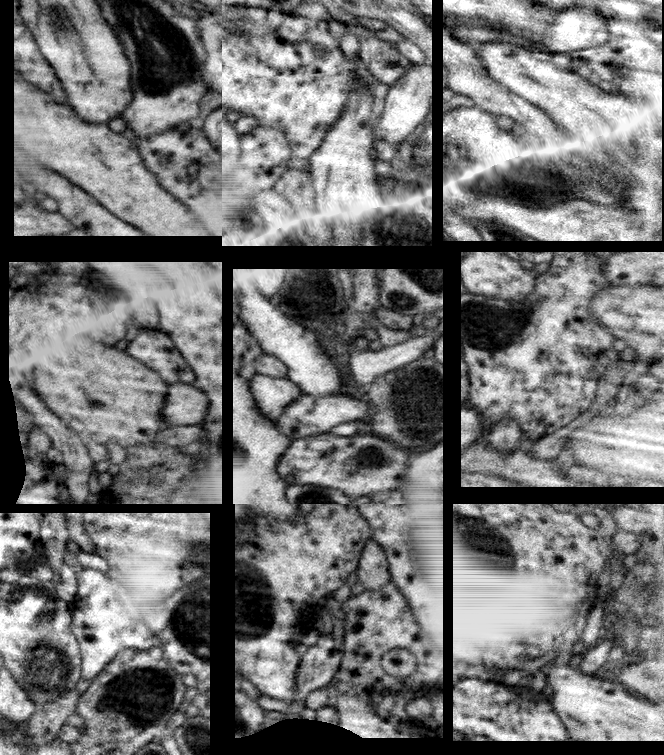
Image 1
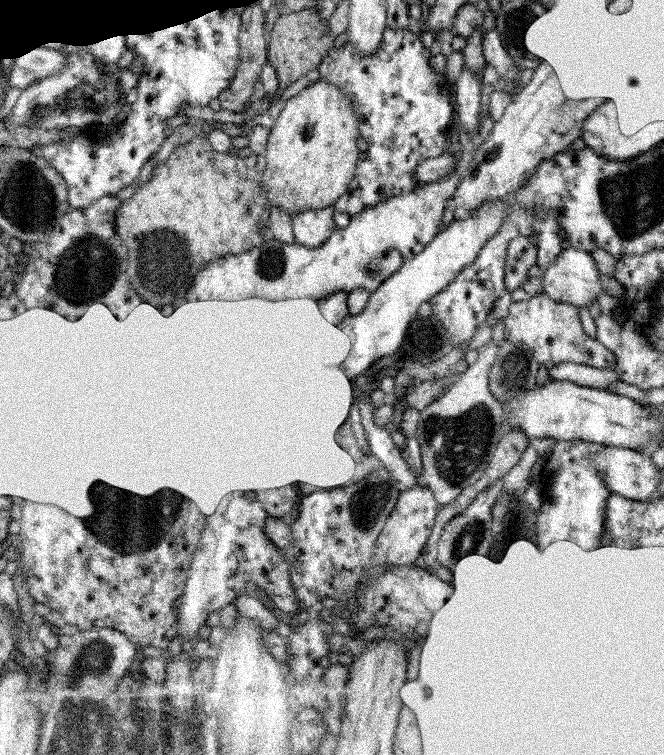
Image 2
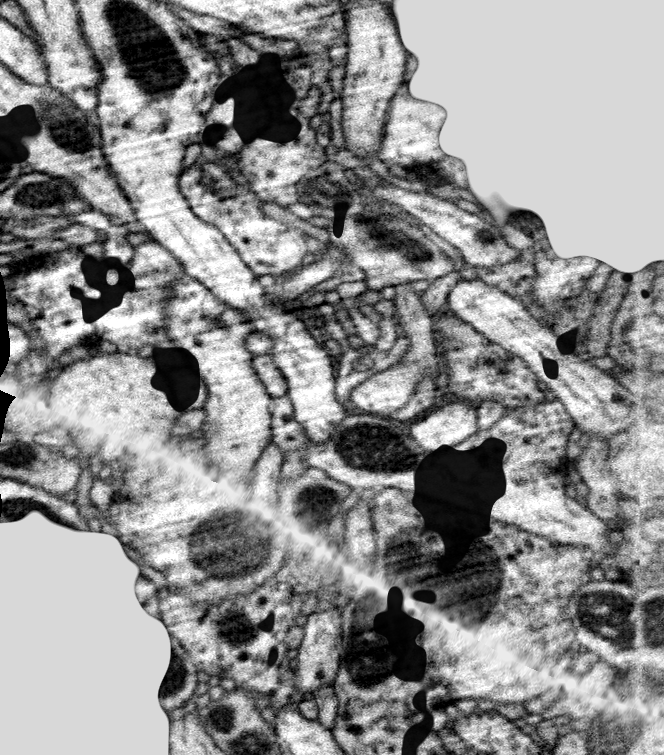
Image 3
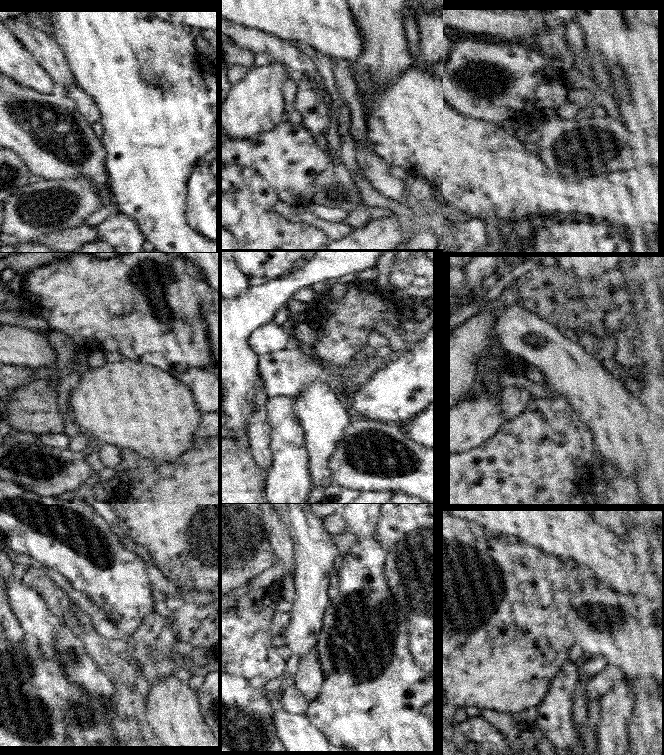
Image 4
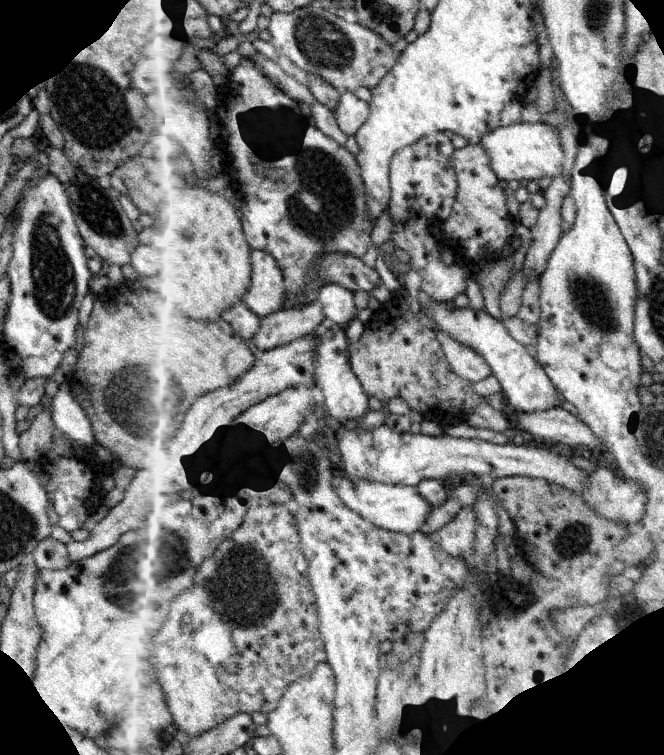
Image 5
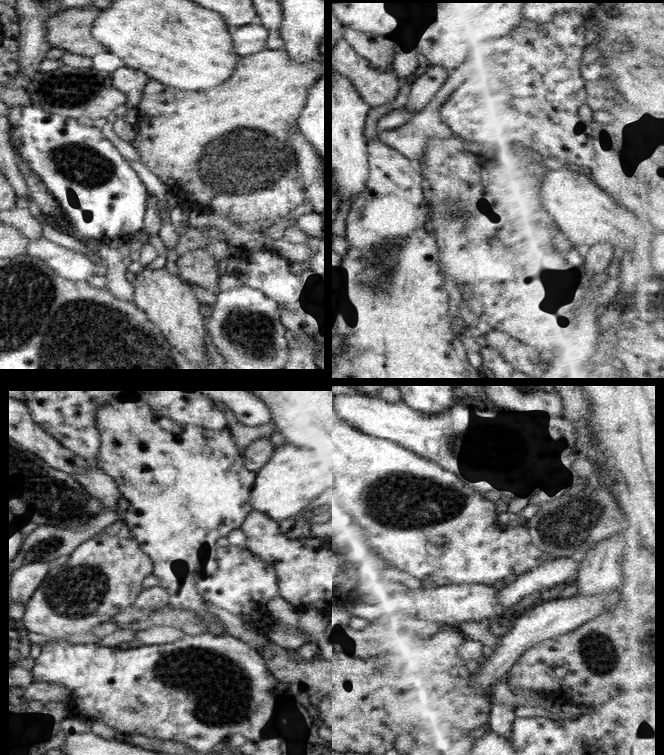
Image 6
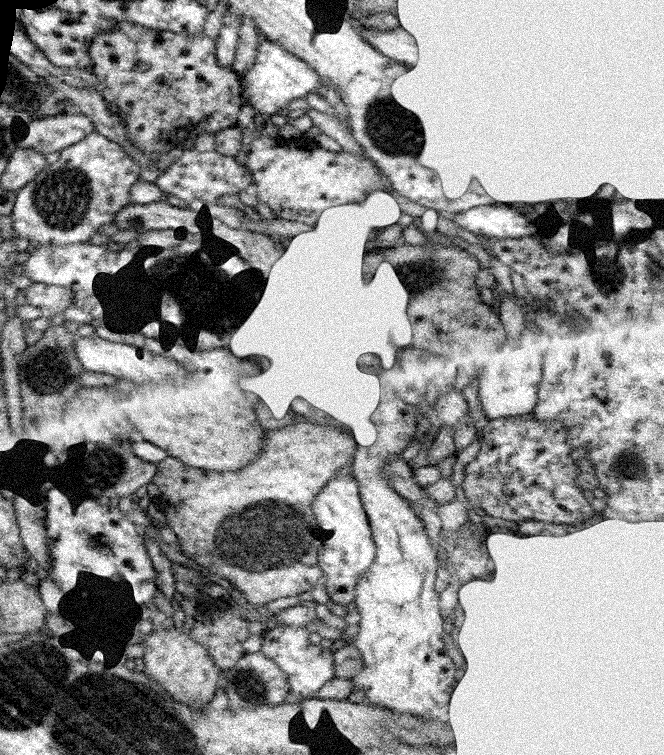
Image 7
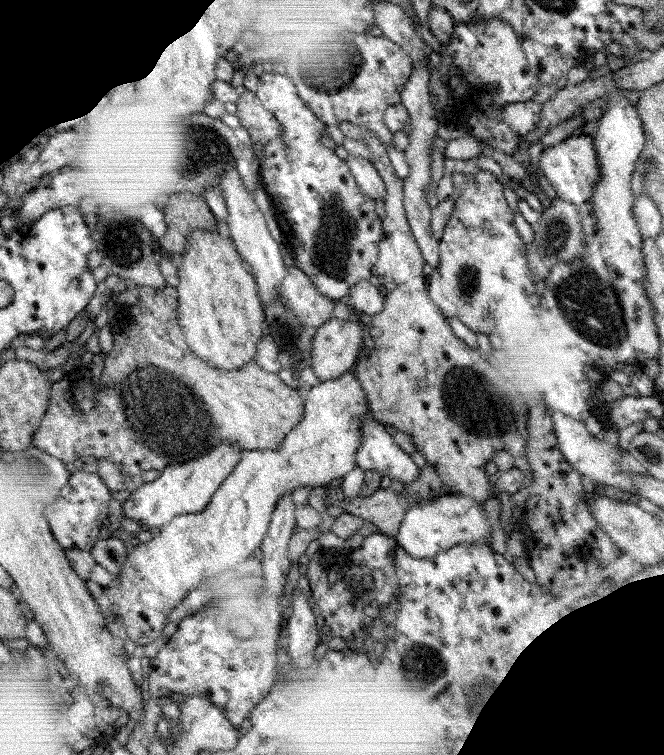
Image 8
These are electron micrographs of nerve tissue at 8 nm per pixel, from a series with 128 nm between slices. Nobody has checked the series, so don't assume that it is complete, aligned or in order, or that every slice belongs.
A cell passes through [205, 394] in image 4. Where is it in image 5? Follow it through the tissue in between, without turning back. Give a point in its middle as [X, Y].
[265, 297]

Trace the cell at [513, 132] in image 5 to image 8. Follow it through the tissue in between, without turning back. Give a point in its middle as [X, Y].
[571, 165]

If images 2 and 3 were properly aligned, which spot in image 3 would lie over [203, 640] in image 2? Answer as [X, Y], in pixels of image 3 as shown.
[586, 507]

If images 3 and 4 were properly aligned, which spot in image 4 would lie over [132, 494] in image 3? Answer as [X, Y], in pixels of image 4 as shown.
[121, 492]

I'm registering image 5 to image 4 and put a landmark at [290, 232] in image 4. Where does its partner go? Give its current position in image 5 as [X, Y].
[423, 253]

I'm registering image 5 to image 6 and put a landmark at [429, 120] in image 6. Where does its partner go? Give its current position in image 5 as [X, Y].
[298, 511]

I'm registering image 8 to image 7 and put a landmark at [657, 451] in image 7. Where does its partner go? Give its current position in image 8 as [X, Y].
[450, 682]

